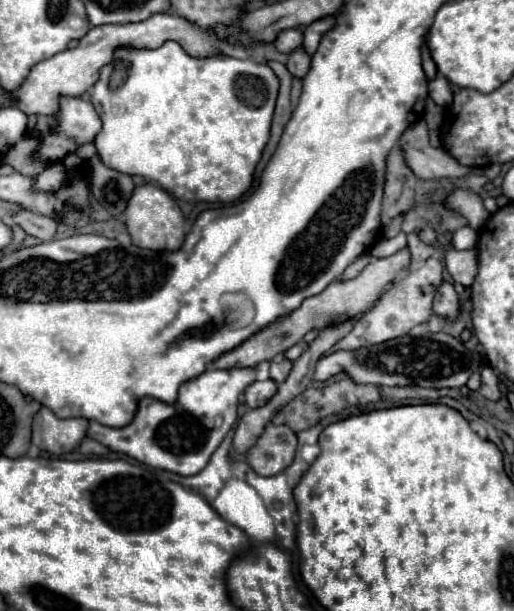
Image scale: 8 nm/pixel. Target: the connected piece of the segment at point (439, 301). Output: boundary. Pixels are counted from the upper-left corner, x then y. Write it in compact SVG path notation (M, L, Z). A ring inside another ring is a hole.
M442 281L440 287L436 289L434 313L442 315L446 319L456 319L458 311L460 311L460 303L458 303L458 293L456 293L454 285L448 281Z

